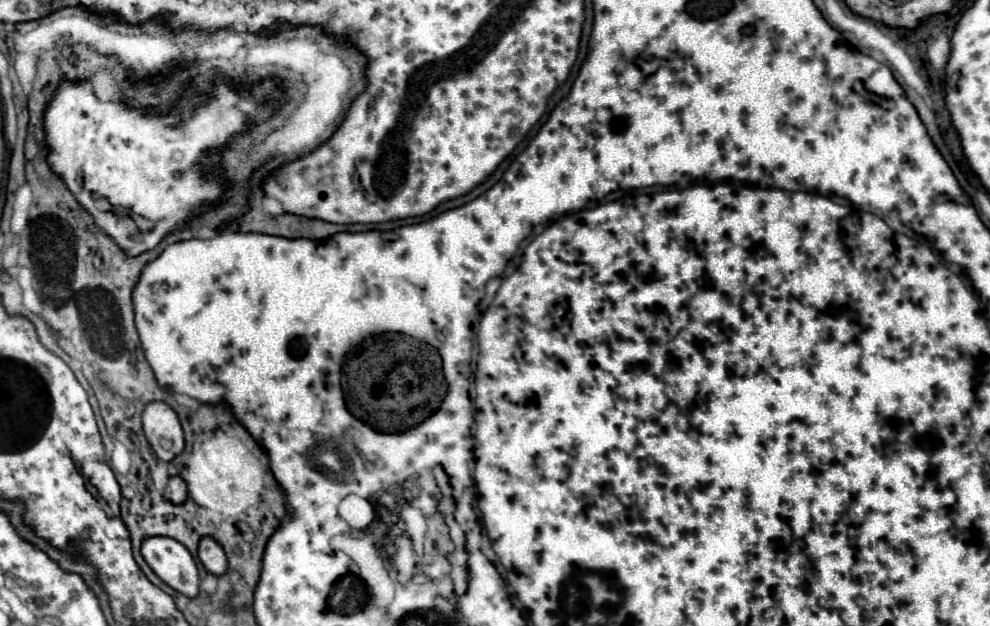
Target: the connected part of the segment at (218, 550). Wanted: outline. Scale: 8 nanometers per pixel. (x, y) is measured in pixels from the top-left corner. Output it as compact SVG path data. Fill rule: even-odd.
M209 536L201 538L199 542L199 560L203 562L205 570L215 576L223 576L227 570L227 556L223 548Z

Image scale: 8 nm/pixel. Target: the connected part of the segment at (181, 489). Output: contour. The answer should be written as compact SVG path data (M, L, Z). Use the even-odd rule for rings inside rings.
M179 476L169 478L169 484L165 488L165 498L171 500L173 504L185 502L185 498L187 498L187 484L185 484L185 480L179 478Z

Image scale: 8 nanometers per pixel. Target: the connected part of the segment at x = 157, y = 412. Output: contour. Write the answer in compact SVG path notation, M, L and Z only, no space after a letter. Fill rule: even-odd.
M149 402L143 410L143 430L157 458L169 462L183 450L181 422L169 404Z

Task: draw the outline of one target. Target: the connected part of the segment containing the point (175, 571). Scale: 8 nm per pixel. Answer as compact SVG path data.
M153 536L143 540L141 554L167 586L189 598L199 594L197 564L181 542L167 536Z

